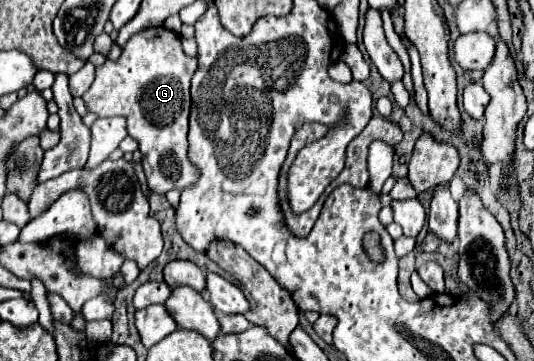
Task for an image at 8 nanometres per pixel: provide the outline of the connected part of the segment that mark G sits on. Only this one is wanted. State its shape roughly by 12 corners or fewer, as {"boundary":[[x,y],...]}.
{"boundary":[[164,27],[130,37],[82,97],[122,115],[150,191],[200,177],[188,159],[196,57]]}

